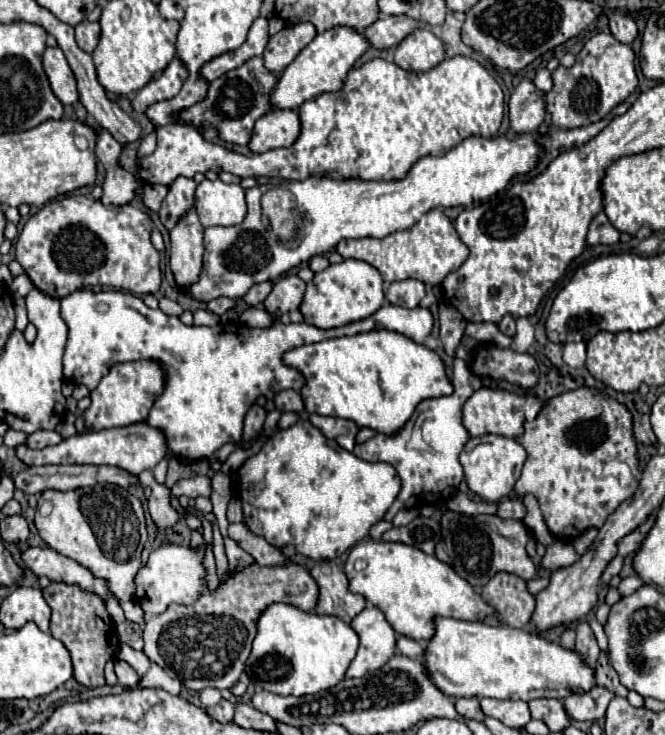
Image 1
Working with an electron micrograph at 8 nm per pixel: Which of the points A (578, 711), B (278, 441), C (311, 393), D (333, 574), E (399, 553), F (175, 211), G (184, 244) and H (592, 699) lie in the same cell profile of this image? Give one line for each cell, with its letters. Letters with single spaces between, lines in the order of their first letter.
A H
B
C
D
E
F
G

